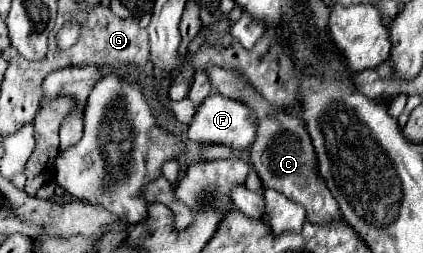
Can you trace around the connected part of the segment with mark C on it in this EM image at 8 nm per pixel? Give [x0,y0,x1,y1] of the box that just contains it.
[249,95,343,225]

